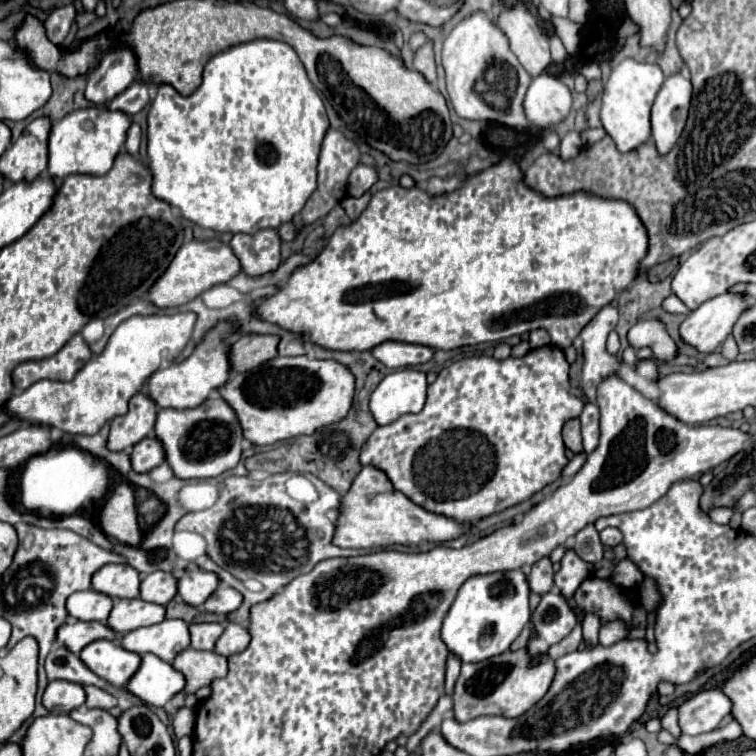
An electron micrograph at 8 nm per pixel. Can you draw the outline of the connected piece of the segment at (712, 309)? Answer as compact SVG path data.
M723 293L691 311L681 323L681 337L701 353L715 351L735 325L735 319L747 311L751 297L747 293Z

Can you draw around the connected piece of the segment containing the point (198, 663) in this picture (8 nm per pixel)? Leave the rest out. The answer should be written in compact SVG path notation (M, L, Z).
M187 649L175 657L173 667L187 679L185 693L195 693L201 687L211 685L213 679L221 679L227 675L227 659L213 651Z

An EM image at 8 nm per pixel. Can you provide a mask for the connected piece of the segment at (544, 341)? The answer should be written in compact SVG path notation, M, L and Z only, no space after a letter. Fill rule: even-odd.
M535 329L531 335L529 335L529 345L531 349L539 349L539 347L545 347L551 343L551 337L545 329Z

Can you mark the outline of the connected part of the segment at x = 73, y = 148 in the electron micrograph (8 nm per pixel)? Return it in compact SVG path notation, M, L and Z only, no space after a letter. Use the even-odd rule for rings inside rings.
M87 107L87 109L77 109L71 115L65 115L61 121L53 123L53 127L51 127L47 171L55 179L65 179L67 175L75 175L75 173L105 175L113 167L113 161L119 155L119 151L123 149L129 127L131 127L131 117L123 111ZM85 119L95 121L93 131L85 131L81 127L81 121L85 121Z

